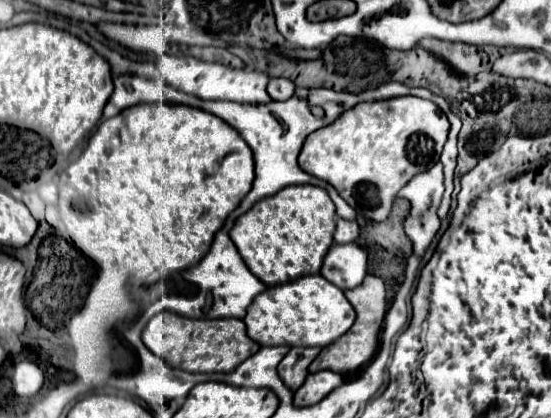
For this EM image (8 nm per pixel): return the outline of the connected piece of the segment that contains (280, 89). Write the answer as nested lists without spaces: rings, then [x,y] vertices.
[[[270,79],[268,83],[268,95],[274,99],[274,101],[282,101],[282,99],[288,99],[290,95],[294,95],[294,83],[290,79]]]

